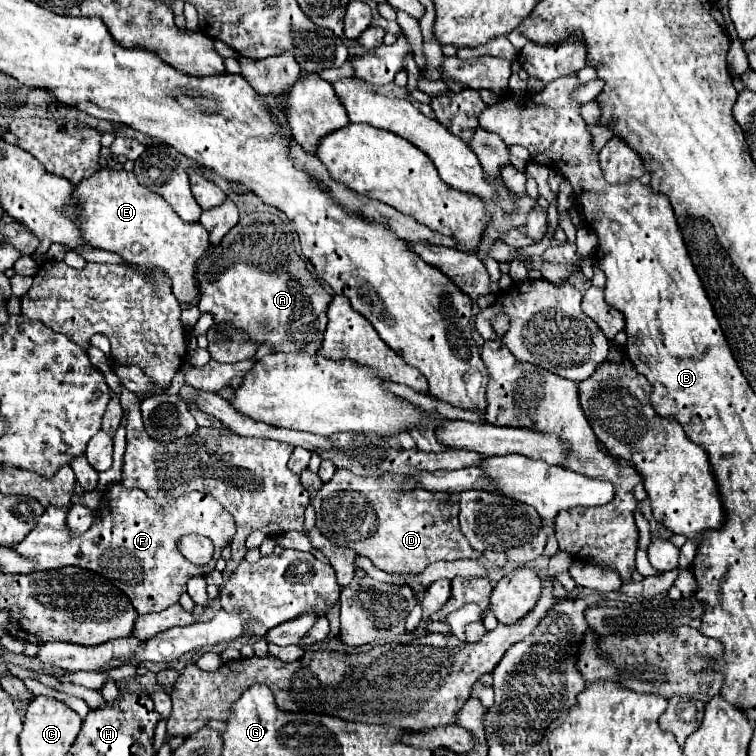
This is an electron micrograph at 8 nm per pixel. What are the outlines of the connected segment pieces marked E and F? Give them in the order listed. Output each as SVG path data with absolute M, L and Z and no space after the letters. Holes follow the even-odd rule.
M110 166L82 180L74 194L78 194L82 202L82 238L90 246L118 252L138 266L164 270L172 280L172 292L180 304L192 304L196 300L196 262L210 246L208 230L200 222L184 222L160 194L138 184L132 172L114 170Z
M118 482L104 492L96 512L98 512L98 516L96 516L94 524L84 534L72 536L70 528L66 524L68 508L66 506L64 508L48 506L46 512L36 522L36 526L26 534L26 538L22 542L12 546L12 550L18 552L22 558L32 560L36 564L36 570L54 570L54 568L64 568L64 566L80 566L80 568L98 572L104 578L116 580L116 586L124 594L128 594L134 608L138 610L138 614L160 612L166 606L172 606L174 602L178 602L180 594L186 592L188 578L194 576L194 574L204 576L210 570L214 570L214 564L220 558L222 546L226 546L230 542L230 538L234 536L234 520L230 518L230 514L226 514L226 510L214 498L210 498L208 494L202 494L202 492L188 492L188 494L176 496L176 498L170 496L166 500L166 506L158 506L154 502L154 498L150 498L144 490L126 488ZM184 534L206 534L206 536L210 536L212 544L216 546L214 548L214 558L204 566L196 566L192 562L186 562L186 558L178 550L178 540Z

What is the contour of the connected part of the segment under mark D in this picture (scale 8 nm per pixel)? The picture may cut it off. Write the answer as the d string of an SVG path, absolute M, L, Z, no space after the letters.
M346 468L336 470L334 478L324 482L310 500L316 510L318 530L334 544L348 546L356 554L370 558L376 568L396 574L420 574L438 560L480 556L460 532L454 494L430 492L422 486L402 490L404 484L406 474L386 472L380 476L356 476Z

